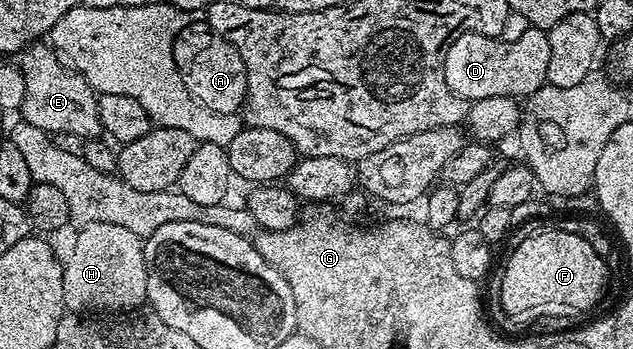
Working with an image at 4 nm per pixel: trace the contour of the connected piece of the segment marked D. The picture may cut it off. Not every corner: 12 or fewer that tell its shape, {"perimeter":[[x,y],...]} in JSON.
{"perimeter":[[463,33],[443,75],[466,102],[528,98],[545,83],[549,40]]}

